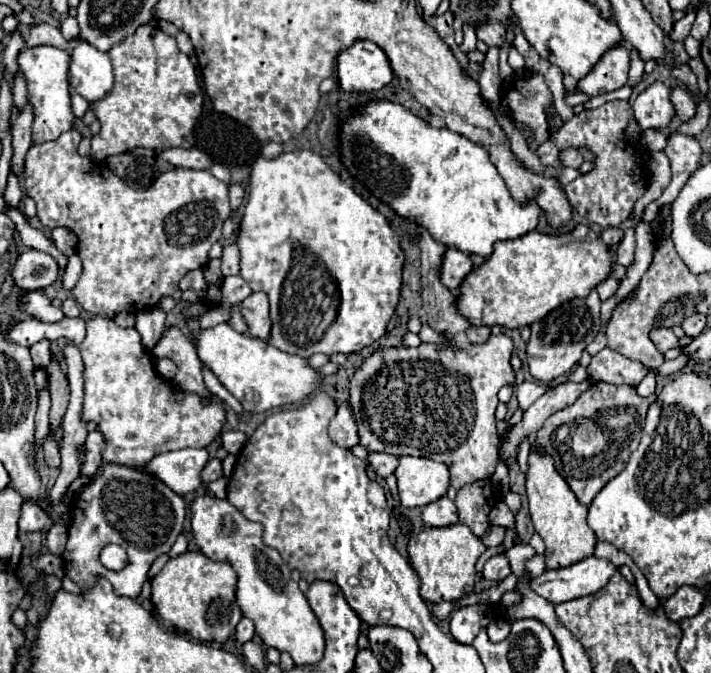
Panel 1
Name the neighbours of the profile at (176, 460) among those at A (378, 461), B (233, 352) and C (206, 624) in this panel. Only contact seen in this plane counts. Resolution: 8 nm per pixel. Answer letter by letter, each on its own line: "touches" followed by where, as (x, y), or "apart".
A: apart
B: apart
C: apart

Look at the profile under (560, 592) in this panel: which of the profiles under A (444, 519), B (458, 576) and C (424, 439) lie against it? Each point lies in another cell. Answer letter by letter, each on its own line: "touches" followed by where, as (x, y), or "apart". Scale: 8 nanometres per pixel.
A: apart
B: apart
C: apart

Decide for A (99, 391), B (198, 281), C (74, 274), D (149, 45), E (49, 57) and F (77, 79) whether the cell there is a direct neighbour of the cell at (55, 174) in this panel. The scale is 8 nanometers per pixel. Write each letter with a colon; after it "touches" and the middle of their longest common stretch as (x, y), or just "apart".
A: touches (100, 315)
B: touches (185, 274)
C: touches (82, 269)
D: touches (96, 160)
E: touches (53, 139)
F: apart

